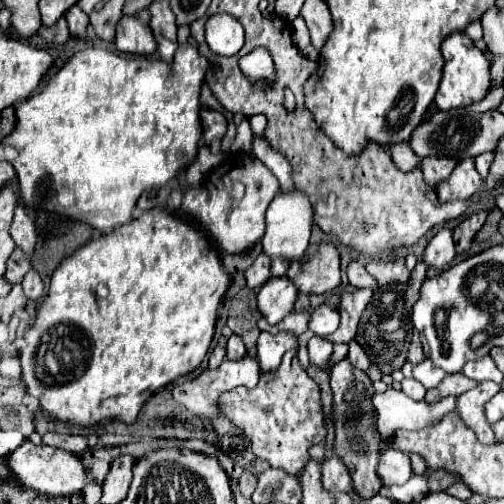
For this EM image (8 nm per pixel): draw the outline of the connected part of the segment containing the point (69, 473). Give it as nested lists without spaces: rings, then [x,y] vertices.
[[[25,441],[17,451],[13,451],[7,457],[7,463],[13,471],[13,475],[25,485],[35,489],[37,493],[49,495],[49,497],[71,497],[83,493],[87,485],[93,483],[93,479],[83,469],[83,463],[77,455],[71,455],[67,451],[59,451],[55,447],[47,445],[33,445],[31,441]]]

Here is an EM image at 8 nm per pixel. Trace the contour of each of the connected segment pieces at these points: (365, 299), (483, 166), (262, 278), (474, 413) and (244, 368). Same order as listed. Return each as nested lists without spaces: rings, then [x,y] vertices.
[[[357,289],[353,293],[345,293],[341,297],[341,305],[339,305],[341,325],[339,325],[337,333],[327,339],[333,343],[349,343],[351,339],[355,339],[359,319],[363,315],[365,307],[369,305],[371,297],[373,297],[373,289]]]
[[[483,153],[483,155],[479,155],[479,159],[475,159],[475,165],[477,165],[477,171],[481,173],[481,177],[487,177],[489,175],[493,157],[495,157],[493,153]]]
[[[261,253],[261,255],[253,261],[253,265],[245,271],[247,287],[249,287],[249,289],[263,287],[269,277],[271,277],[271,259],[269,259],[265,253]]]
[[[479,383],[475,389],[457,397],[455,411],[463,419],[463,423],[477,435],[477,441],[483,445],[493,445],[497,439],[491,431],[491,425],[485,417],[485,403],[499,391],[501,387],[495,383]]]
[[[249,355],[243,357],[241,361],[229,361],[229,359],[225,359],[217,369],[213,369],[213,371],[203,371],[199,377],[177,385],[177,387],[173,389],[173,399],[175,399],[177,403],[181,403],[181,405],[187,405],[187,409],[189,409],[195,417],[207,419],[207,421],[215,421],[217,415],[219,415],[219,407],[217,407],[217,405],[219,405],[219,397],[221,397],[225,391],[231,391],[231,389],[235,389],[235,387],[239,387],[239,385],[253,389],[253,387],[257,385],[257,381],[259,381],[259,363],[257,363],[257,359],[253,359],[253,357],[249,357]]]

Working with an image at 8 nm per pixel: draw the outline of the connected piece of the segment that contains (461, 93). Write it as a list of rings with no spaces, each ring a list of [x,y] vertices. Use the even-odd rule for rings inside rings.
[[[465,33],[449,35],[441,45],[441,53],[445,59],[445,67],[443,67],[443,79],[441,79],[439,91],[435,95],[437,109],[439,111],[465,109],[477,101],[483,101],[491,91],[491,71],[489,71],[491,63],[485,57],[485,53],[475,49],[473,41]]]

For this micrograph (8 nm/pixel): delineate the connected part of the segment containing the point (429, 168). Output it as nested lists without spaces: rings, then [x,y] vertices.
[[[423,159],[421,171],[423,171],[427,185],[431,189],[437,189],[437,185],[451,175],[455,163],[457,163],[455,159]]]

